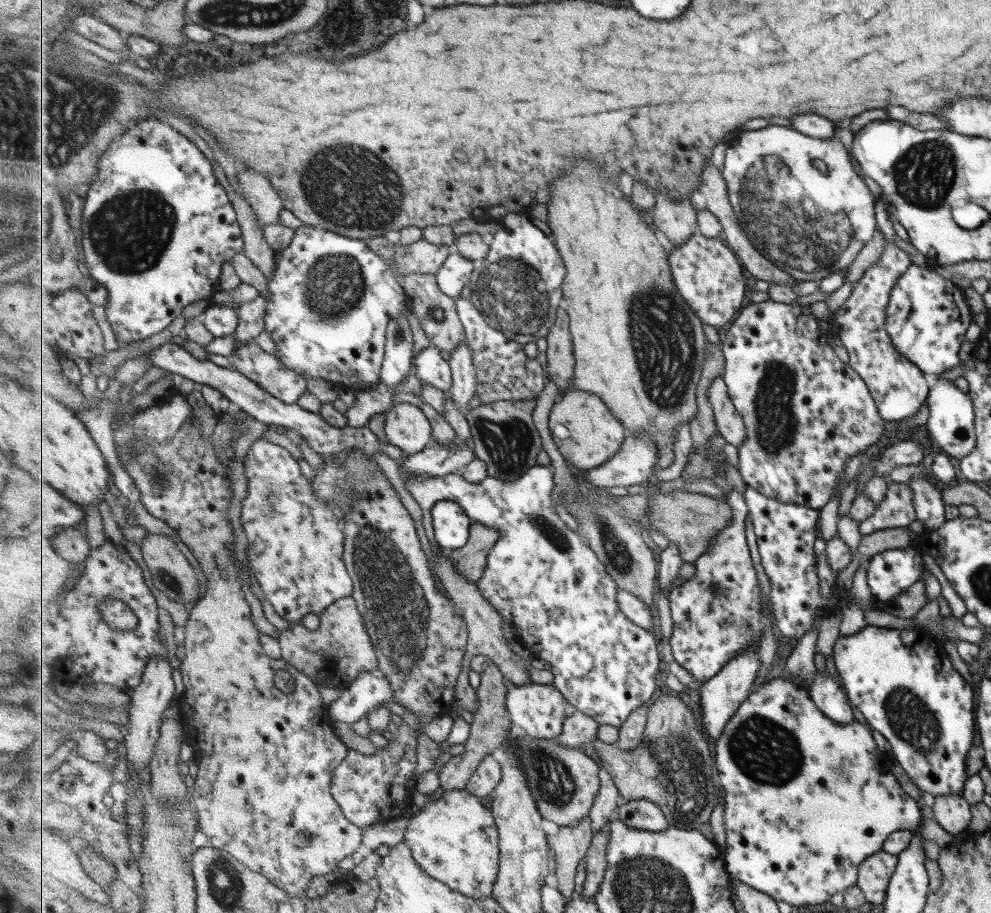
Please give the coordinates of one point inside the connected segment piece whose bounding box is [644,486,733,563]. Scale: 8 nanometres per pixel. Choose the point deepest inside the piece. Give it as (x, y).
(692, 520)

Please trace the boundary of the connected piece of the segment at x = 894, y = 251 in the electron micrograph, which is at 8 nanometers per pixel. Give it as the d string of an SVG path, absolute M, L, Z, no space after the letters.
M881 202L874 203L874 220L877 230L881 232L882 250L879 257L862 273L851 288L843 305L835 312L837 336L848 354L850 368L862 378L871 395L881 420L903 420L915 414L921 404L926 402L928 378L907 357L901 355L885 331L886 307L889 292L897 278L900 278L911 265L908 254L895 246L895 232L889 221L887 209Z

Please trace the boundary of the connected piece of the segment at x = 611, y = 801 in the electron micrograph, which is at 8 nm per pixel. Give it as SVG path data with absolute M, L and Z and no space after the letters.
M601 768L600 776L602 791L590 812L591 822L594 825L594 836L605 828L605 824L609 824L609 820L616 817L623 799L611 773L607 769Z

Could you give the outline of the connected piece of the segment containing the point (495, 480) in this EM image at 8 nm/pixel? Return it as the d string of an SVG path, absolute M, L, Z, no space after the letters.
M536 464L525 475L512 481L489 475L483 481L473 483L459 472L447 476L417 474L407 480L406 488L419 504L421 525L435 552L438 552L439 544L434 536L432 510L435 503L442 500L454 500L462 505L472 522L495 528L501 534L491 551L490 564L477 582L479 589L491 604L495 604L504 622L512 625L525 650L549 662L555 675L553 684L576 710L595 718L601 725L621 728L633 711L653 698L657 692L657 676L661 672L658 637L653 636L653 630L649 632L627 617L619 607L621 588L618 581L597 558L598 553L593 552L587 540L558 512L553 498L555 482L551 465Z

